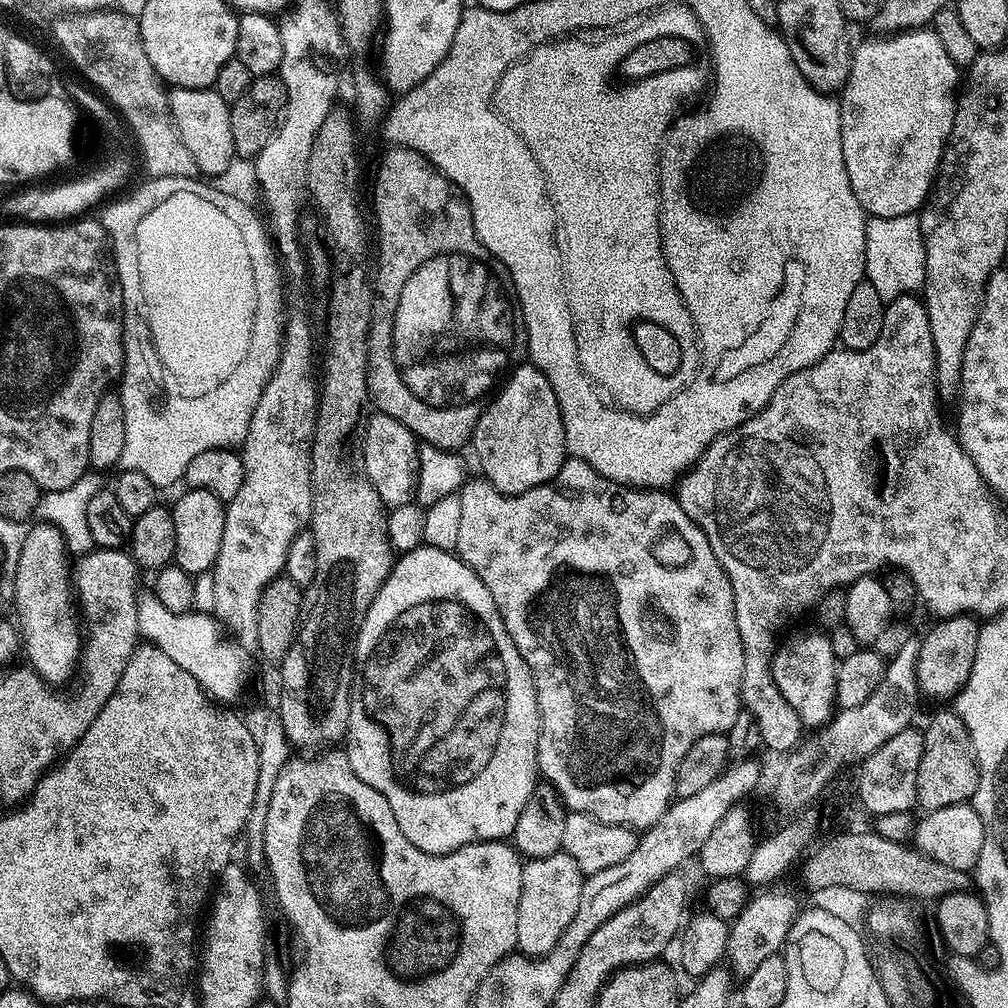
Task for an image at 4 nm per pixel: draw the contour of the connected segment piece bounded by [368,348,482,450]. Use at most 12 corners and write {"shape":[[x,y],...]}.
{"shape":[[368,348],[376,412],[419,441],[460,450],[482,411],[439,412],[408,396],[388,348]]}

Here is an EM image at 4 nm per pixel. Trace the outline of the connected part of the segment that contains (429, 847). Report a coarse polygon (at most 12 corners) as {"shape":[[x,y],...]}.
{"shape":[[451,552],[356,636],[346,755],[418,850],[511,837],[532,675]]}

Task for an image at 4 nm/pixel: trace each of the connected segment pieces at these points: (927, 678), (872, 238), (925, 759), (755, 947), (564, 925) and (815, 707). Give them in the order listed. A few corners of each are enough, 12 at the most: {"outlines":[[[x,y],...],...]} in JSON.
{"outlines":[[[950,616],[920,643],[920,691],[955,697],[970,678],[982,627]],[[917,213],[871,217],[865,279],[886,303],[919,291]],[[955,711],[923,729],[916,802],[967,804],[980,767]],[[760,890],[731,921],[726,956],[739,977],[787,945],[802,903]],[[570,854],[528,860],[517,949],[543,958],[578,914]],[[823,631],[772,654],[772,677],[813,730],[836,704],[838,659]]]}

